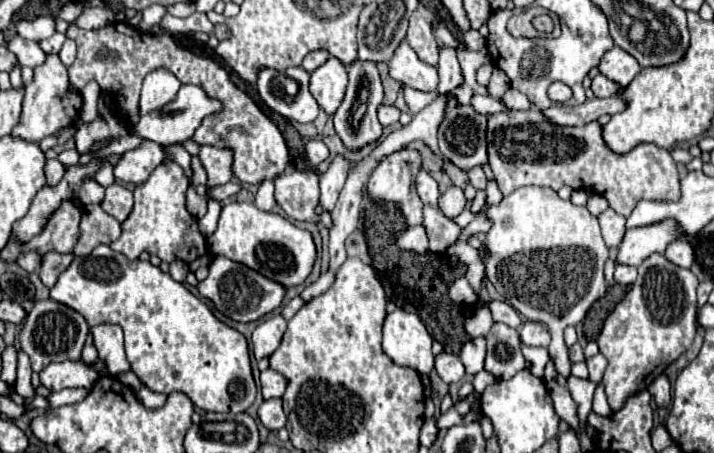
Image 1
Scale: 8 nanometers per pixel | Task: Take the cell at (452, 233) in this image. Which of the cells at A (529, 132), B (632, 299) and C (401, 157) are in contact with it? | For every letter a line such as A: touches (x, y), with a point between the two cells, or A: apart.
A: apart
B: apart
C: touches (422, 213)

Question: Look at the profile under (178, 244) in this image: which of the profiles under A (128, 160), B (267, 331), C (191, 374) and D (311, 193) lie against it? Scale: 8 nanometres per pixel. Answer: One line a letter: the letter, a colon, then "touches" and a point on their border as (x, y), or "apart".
A: touches (149, 175)
B: apart
C: touches (121, 253)
D: apart

